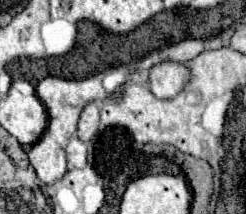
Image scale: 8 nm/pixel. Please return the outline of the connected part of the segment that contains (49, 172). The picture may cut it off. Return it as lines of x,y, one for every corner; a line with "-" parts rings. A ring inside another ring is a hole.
104,74
88,76
84,80
64,80
64,78
52,78
52,76
48,76
48,78
44,78
38,84
36,94
42,100
42,104
46,106
46,110
48,110
48,128
46,128
42,140
38,140
32,146
32,150
30,150
30,164
34,166
38,178
44,184
54,184
56,180
60,180
64,176
64,172
66,172
64,148
66,148
70,136
76,132
76,124
78,124
82,108
88,102
94,102
94,100
104,100
104,98
120,100
122,98
122,86
118,86
112,92
106,92
104,86
102,86
102,78
104,78

